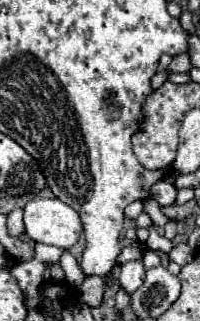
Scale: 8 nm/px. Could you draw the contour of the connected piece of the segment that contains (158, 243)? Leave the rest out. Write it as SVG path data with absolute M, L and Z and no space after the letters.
M153 225L149 227L149 239L147 239L147 245L149 245L153 251L163 251L163 253L169 253L171 247L173 247L173 243L171 243L169 239L161 237L161 235L155 231Z

